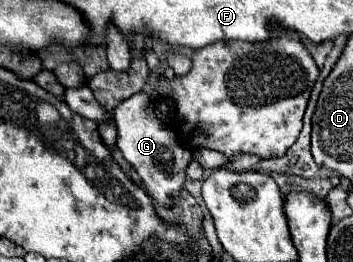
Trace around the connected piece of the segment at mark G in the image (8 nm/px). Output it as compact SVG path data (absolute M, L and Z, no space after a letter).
M135 93L125 99L113 113L117 125L117 147L123 157L137 169L149 197L171 209L185 185L185 171L191 161L191 151L181 143L177 133L163 125L153 113L153 101L145 93Z

